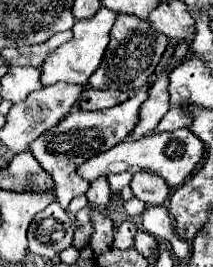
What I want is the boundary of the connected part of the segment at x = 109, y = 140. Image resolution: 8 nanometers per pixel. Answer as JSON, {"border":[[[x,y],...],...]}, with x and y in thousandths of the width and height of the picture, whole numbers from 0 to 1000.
{"border":[[[643,337],[606,375],[577,390],[549,390],[531,404],[474,412],[474,419],[333,419],[315,427],[258,479],[202,494],[146,547],[136,562],[174,592],[174,607],[202,622],[202,637],[258,674],[258,712],[268,712],[268,757],[305,787],[347,854],[362,854],[357,813],[319,790],[324,757],[352,734],[404,727],[423,685],[371,659],[352,659],[352,592],[427,592],[455,569],[493,569],[531,554],[540,539],[596,524],[624,494],[624,479],[653,457],[653,404],[690,375],[690,337]]]}

